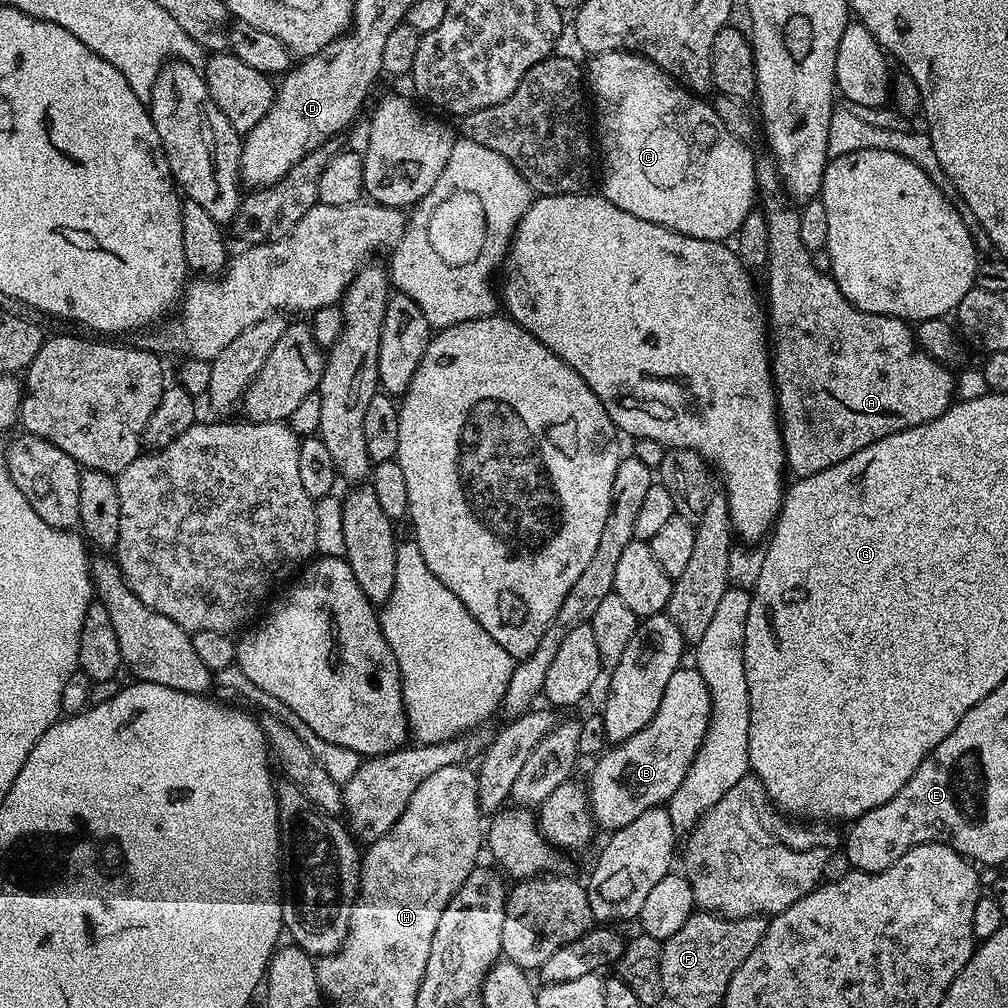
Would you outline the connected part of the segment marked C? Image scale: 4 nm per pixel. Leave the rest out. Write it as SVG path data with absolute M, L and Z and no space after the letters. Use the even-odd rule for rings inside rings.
M603 52L592 56L589 61L589 64L586 64L586 88L590 93L591 103L594 105L594 124L598 129L598 152L599 155L600 152L604 155L603 196L610 202L614 202L618 210L626 210L626 214L634 214L634 218L646 218L646 222L654 222L658 226L669 228L678 234L686 234L690 238L724 242L729 239L727 236L735 237L740 231L742 222L746 222L746 218L754 211L754 205L758 200L756 156L748 149L749 145L745 141L734 138L730 130L722 126L722 118L718 118L715 107L709 101L707 104L707 99L689 91L670 73L664 72L646 57L637 56L635 52Z

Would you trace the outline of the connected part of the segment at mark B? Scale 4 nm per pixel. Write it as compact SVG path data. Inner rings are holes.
M694 666L674 670L670 682L666 682L666 694L662 694L658 714L654 714L634 738L609 747L593 763L597 764L592 768L592 777L586 781L593 821L601 829L615 830L630 826L630 822L646 814L646 810L667 805L674 790L682 786L682 778L686 778L706 738L711 717L710 690L706 690L702 674Z

